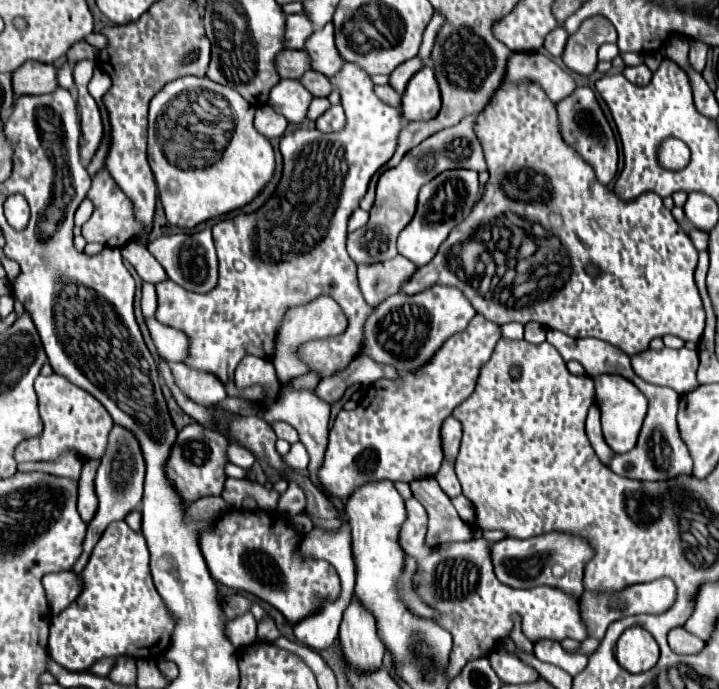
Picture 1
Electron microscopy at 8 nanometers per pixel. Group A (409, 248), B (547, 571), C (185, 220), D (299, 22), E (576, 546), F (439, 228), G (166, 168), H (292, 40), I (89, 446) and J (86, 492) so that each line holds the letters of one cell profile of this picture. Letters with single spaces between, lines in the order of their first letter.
A F
B E
C G
D H
I
J

